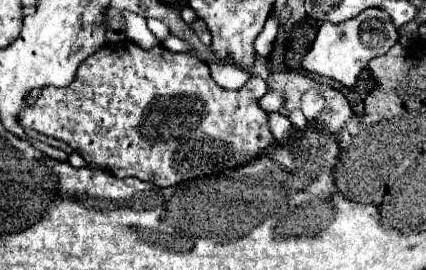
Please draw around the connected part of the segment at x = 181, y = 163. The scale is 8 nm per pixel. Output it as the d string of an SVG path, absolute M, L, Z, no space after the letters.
M127 39L127 41L121 41L121 43L107 43L105 47L101 47L93 55L89 55L79 65L77 75L75 75L75 79L73 79L73 83L69 87L65 87L65 89L45 87L41 91L41 95L37 97L37 101L33 105L25 107L25 111L21 113L19 121L21 121L23 127L31 127L31 129L35 129L35 131L39 131L43 135L49 135L49 137L65 141L67 145L71 145L93 167L111 169L121 179L123 177L137 177L141 181L153 181L159 187L171 187L171 185L177 185L181 181L189 181L189 179L195 179L195 177L201 177L201 175L211 175L211 173L217 173L217 171L223 171L223 169L229 169L229 167L243 165L243 163L251 161L259 151L269 147L275 139L273 139L269 127L267 127L267 113L257 105L259 97L263 97L265 93L267 93L267 83L261 77L257 77L257 75L251 75L249 81L241 89L235 89L235 91L223 89L211 77L211 71L207 67L207 63L199 61L197 57L187 55L187 53L173 53L173 51L161 47L161 45L145 51L145 49L141 49L139 45L135 45L133 41Z

